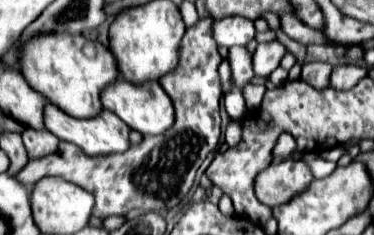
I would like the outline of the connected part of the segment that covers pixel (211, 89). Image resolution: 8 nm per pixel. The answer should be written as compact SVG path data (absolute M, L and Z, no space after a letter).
M199 18L187 28L181 40L181 60L179 66L165 74L159 84L169 94L175 106L175 124L163 136L145 136L141 144L131 146L123 154L113 156L85 156L81 148L69 142L59 142L59 148L39 160L29 160L17 180L33 186L43 176L65 178L95 196L93 214L107 218L111 214L127 214L133 208L143 210L167 210L177 206L189 192L195 180L195 172L201 162L219 146L221 138L221 78L217 66L221 56L213 40L213 18Z

